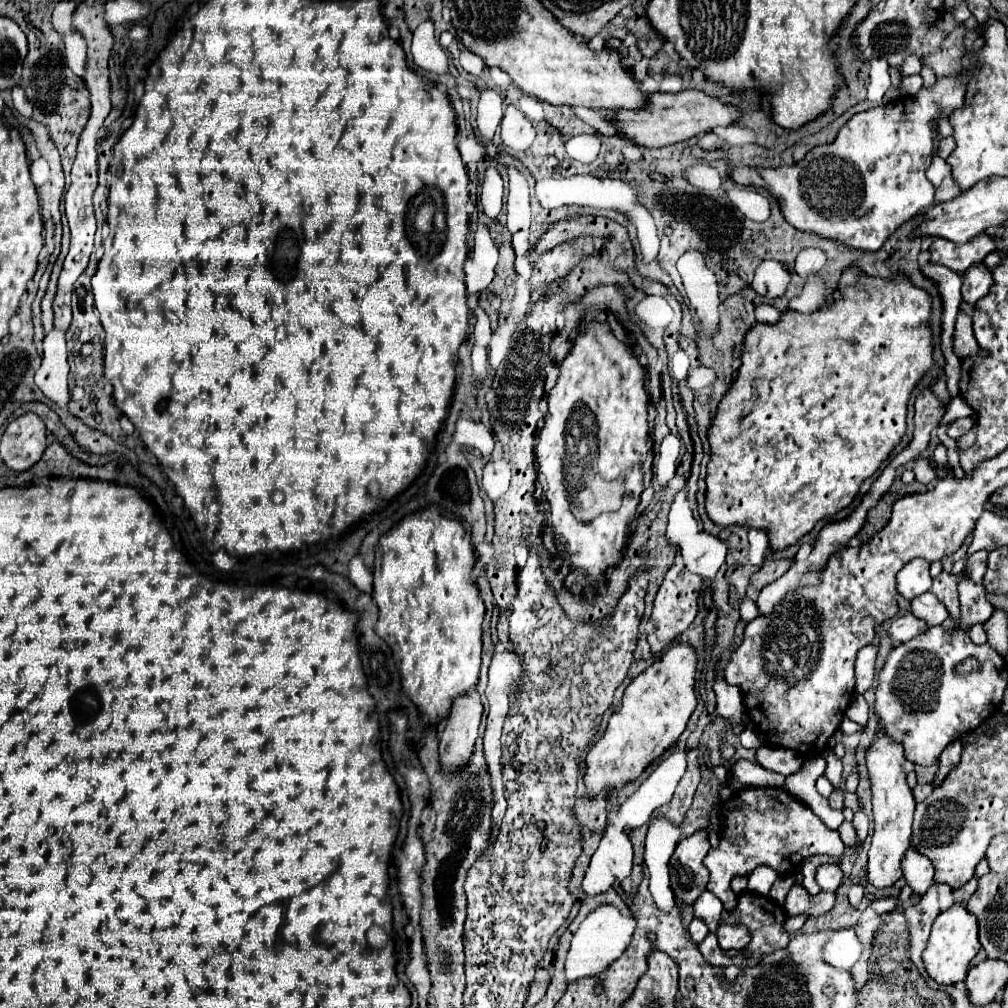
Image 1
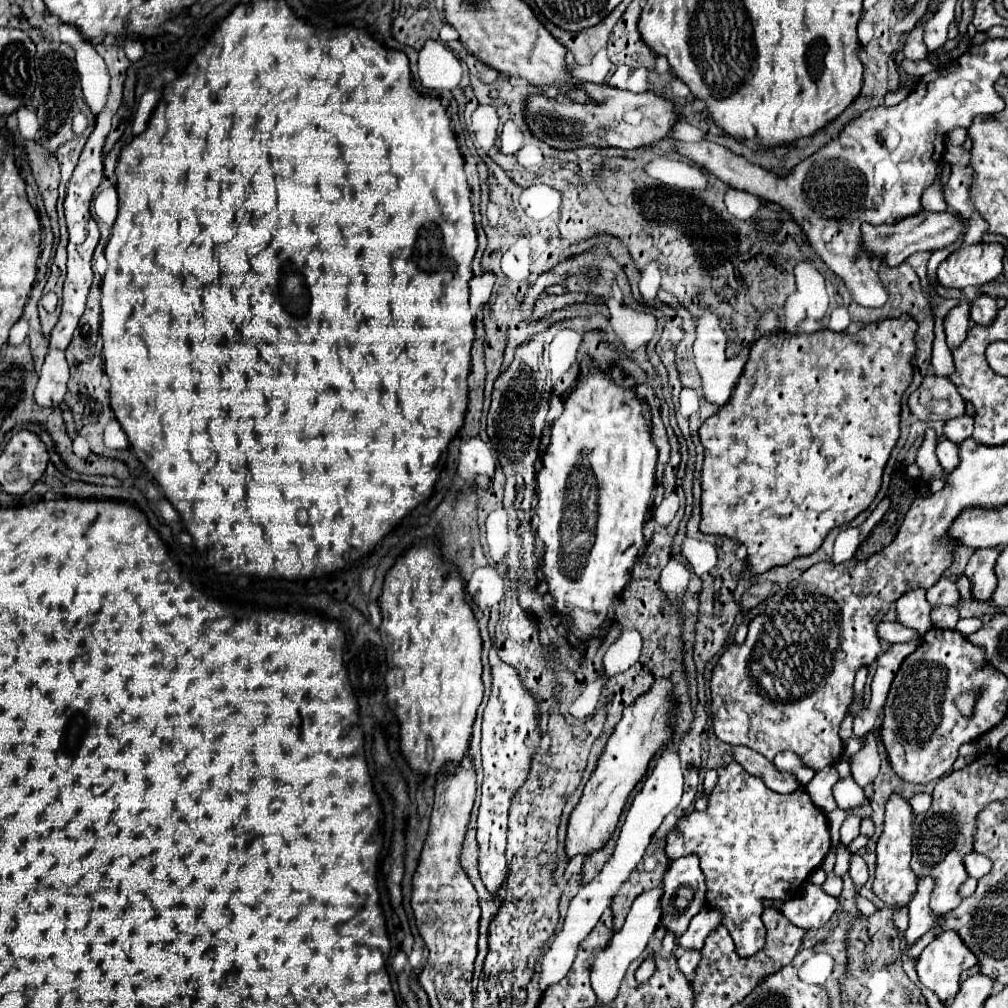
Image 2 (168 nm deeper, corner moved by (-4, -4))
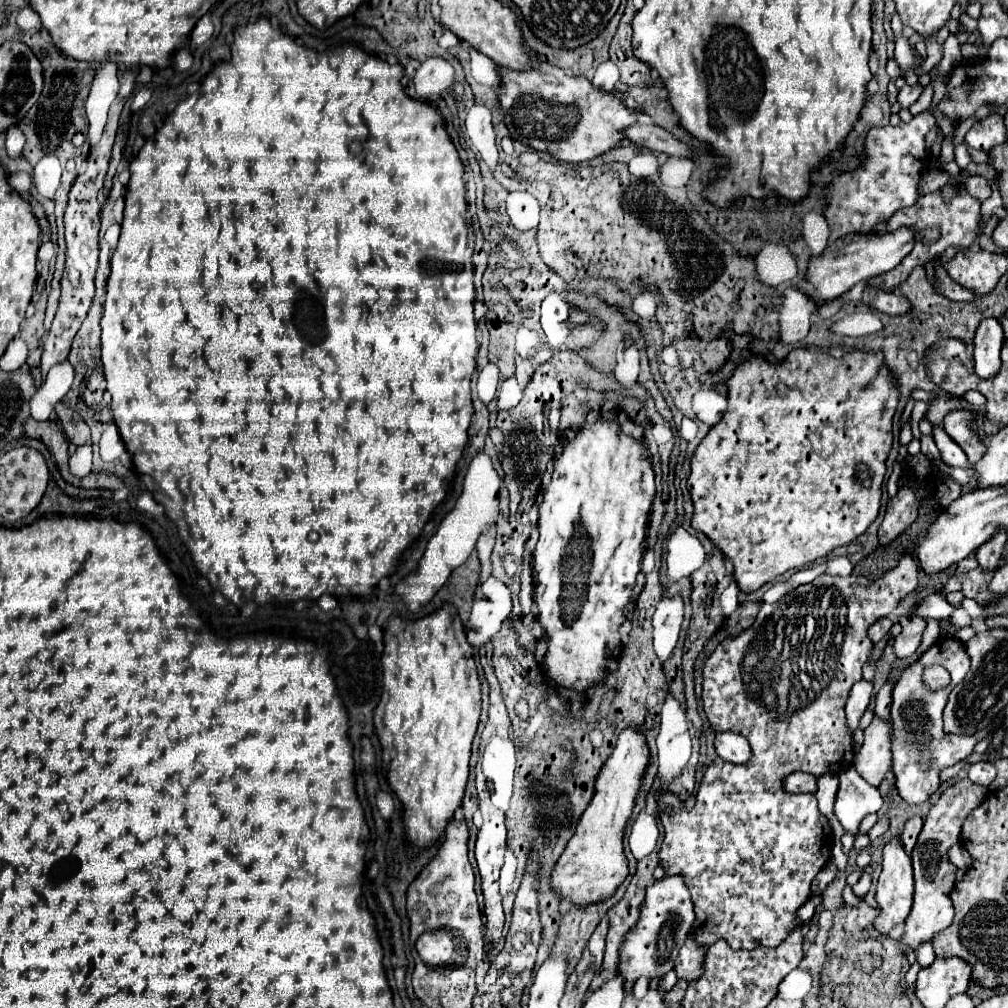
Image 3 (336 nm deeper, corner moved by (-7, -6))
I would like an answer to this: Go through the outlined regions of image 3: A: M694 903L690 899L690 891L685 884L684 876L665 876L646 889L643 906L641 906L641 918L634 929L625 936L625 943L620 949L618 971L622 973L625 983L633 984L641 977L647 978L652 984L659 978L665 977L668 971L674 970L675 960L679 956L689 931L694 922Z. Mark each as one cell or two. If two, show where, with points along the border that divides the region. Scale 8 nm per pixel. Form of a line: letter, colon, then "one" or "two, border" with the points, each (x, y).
A: one

